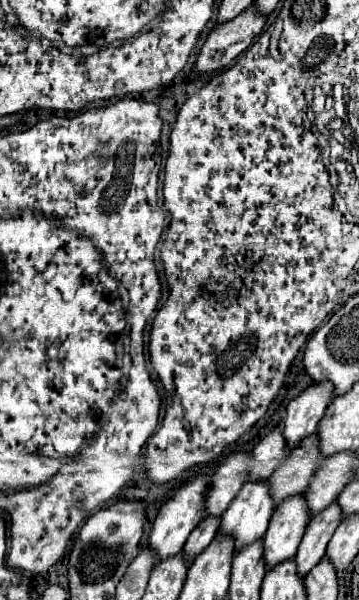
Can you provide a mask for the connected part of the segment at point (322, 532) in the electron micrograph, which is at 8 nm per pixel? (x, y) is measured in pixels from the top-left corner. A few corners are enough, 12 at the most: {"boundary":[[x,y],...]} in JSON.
{"boundary":[[336,503],[310,519],[294,557],[298,577],[324,557],[340,525]]}

